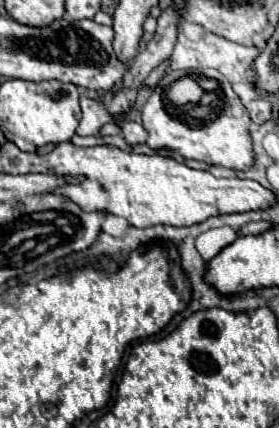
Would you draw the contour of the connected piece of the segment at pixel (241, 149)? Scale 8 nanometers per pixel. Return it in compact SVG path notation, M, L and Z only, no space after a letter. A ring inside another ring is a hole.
M205 69L205 73L213 75L213 79L219 81L219 87L223 91L223 95L227 97L227 103L223 107L223 111L217 115L215 121L209 121L207 125L199 127L199 129L193 129L177 119L173 119L165 107L163 107L163 87L169 87L173 81L177 81L179 77L183 77L185 73L183 71L169 71L165 73L165 77L161 79L161 83L153 89L151 97L147 99L143 111L141 111L141 117L143 117L143 127L147 131L147 147L159 151L159 149L169 149L173 153L179 153L181 157L185 159L197 159L197 161L203 161L207 165L215 165L215 167L225 167L225 169L231 169L231 171L247 171L253 163L255 163L255 155L253 155L253 143L251 143L251 137L249 137L249 113L247 109L243 107L241 99L235 95L235 91L231 89L231 83L219 73L219 71L213 71L213 69Z

